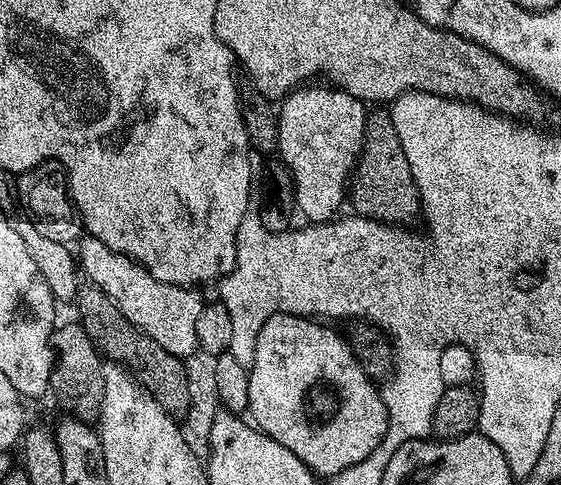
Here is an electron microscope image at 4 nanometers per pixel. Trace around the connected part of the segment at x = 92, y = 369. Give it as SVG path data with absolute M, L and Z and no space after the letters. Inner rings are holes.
M75 320L57 324L52 330L52 383L51 392L65 405L71 416L92 419L99 414L102 403L102 357L96 343Z

